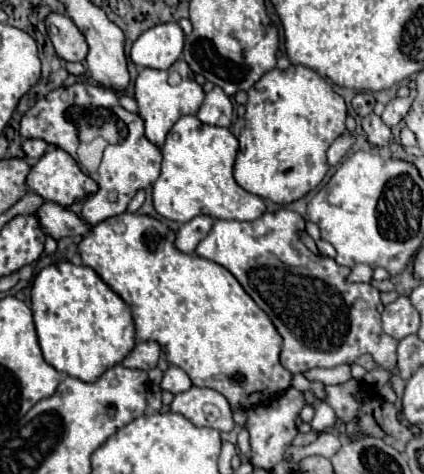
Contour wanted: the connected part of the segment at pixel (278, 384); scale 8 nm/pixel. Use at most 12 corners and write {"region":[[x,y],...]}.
{"region":[[123,212],[77,244],[193,386],[243,410],[291,386],[227,268]]}

